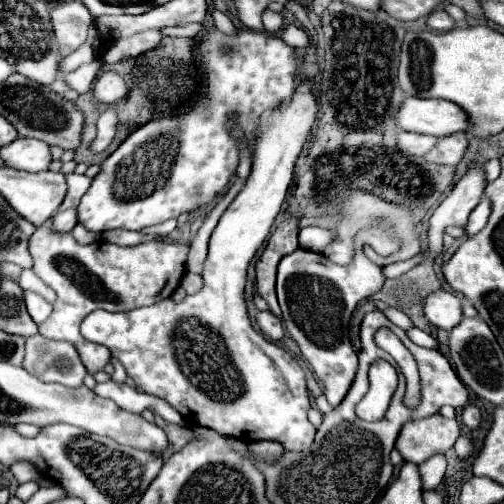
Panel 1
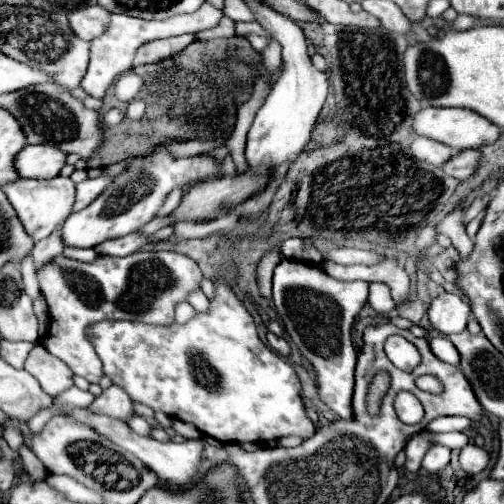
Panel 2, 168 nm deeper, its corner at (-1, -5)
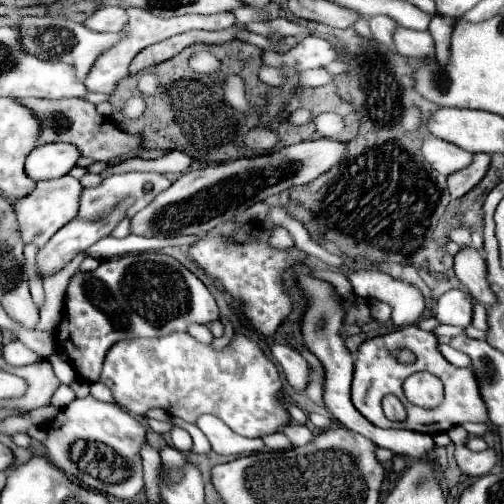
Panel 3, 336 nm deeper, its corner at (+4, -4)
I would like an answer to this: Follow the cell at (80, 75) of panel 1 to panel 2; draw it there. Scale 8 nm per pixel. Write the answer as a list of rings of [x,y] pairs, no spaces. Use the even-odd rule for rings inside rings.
[[[204,3],[196,13],[176,15],[166,21],[146,21],[146,19],[134,19],[130,15],[112,15],[110,27],[100,37],[92,39],[90,65],[88,65],[88,73],[82,79],[82,89],[92,97],[102,99],[106,95],[108,87],[114,83],[114,79],[120,73],[132,69],[132,59],[140,45],[154,41],[154,39],[166,39],[166,37],[176,37],[176,35],[184,35],[184,33],[198,33],[204,29],[212,29],[220,23],[222,17],[224,17],[224,13],[210,3]]]

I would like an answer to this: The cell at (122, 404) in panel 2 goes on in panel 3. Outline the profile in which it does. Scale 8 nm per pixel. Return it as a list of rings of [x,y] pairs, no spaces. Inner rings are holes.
[[[87,396],[73,400],[47,424],[43,446],[47,458],[79,486],[119,500],[131,500],[143,490],[143,466],[139,456],[141,440],[145,440],[145,428],[137,418],[127,414],[115,402],[101,402]]]

